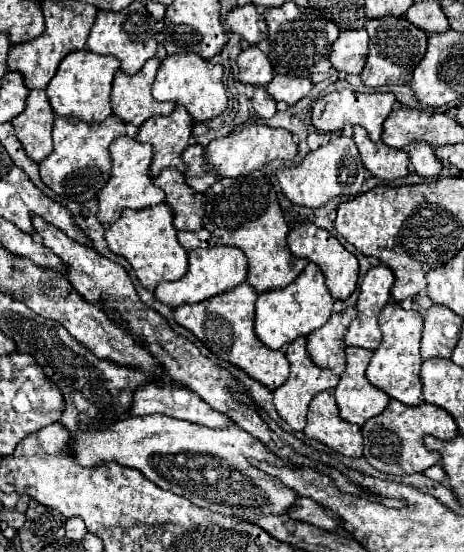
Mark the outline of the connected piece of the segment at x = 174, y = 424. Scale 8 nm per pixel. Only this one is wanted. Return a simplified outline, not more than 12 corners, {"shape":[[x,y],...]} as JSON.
{"shape":[[166,415],[74,433],[84,467],[134,467],[232,517],[284,515],[284,461],[238,425]]}

